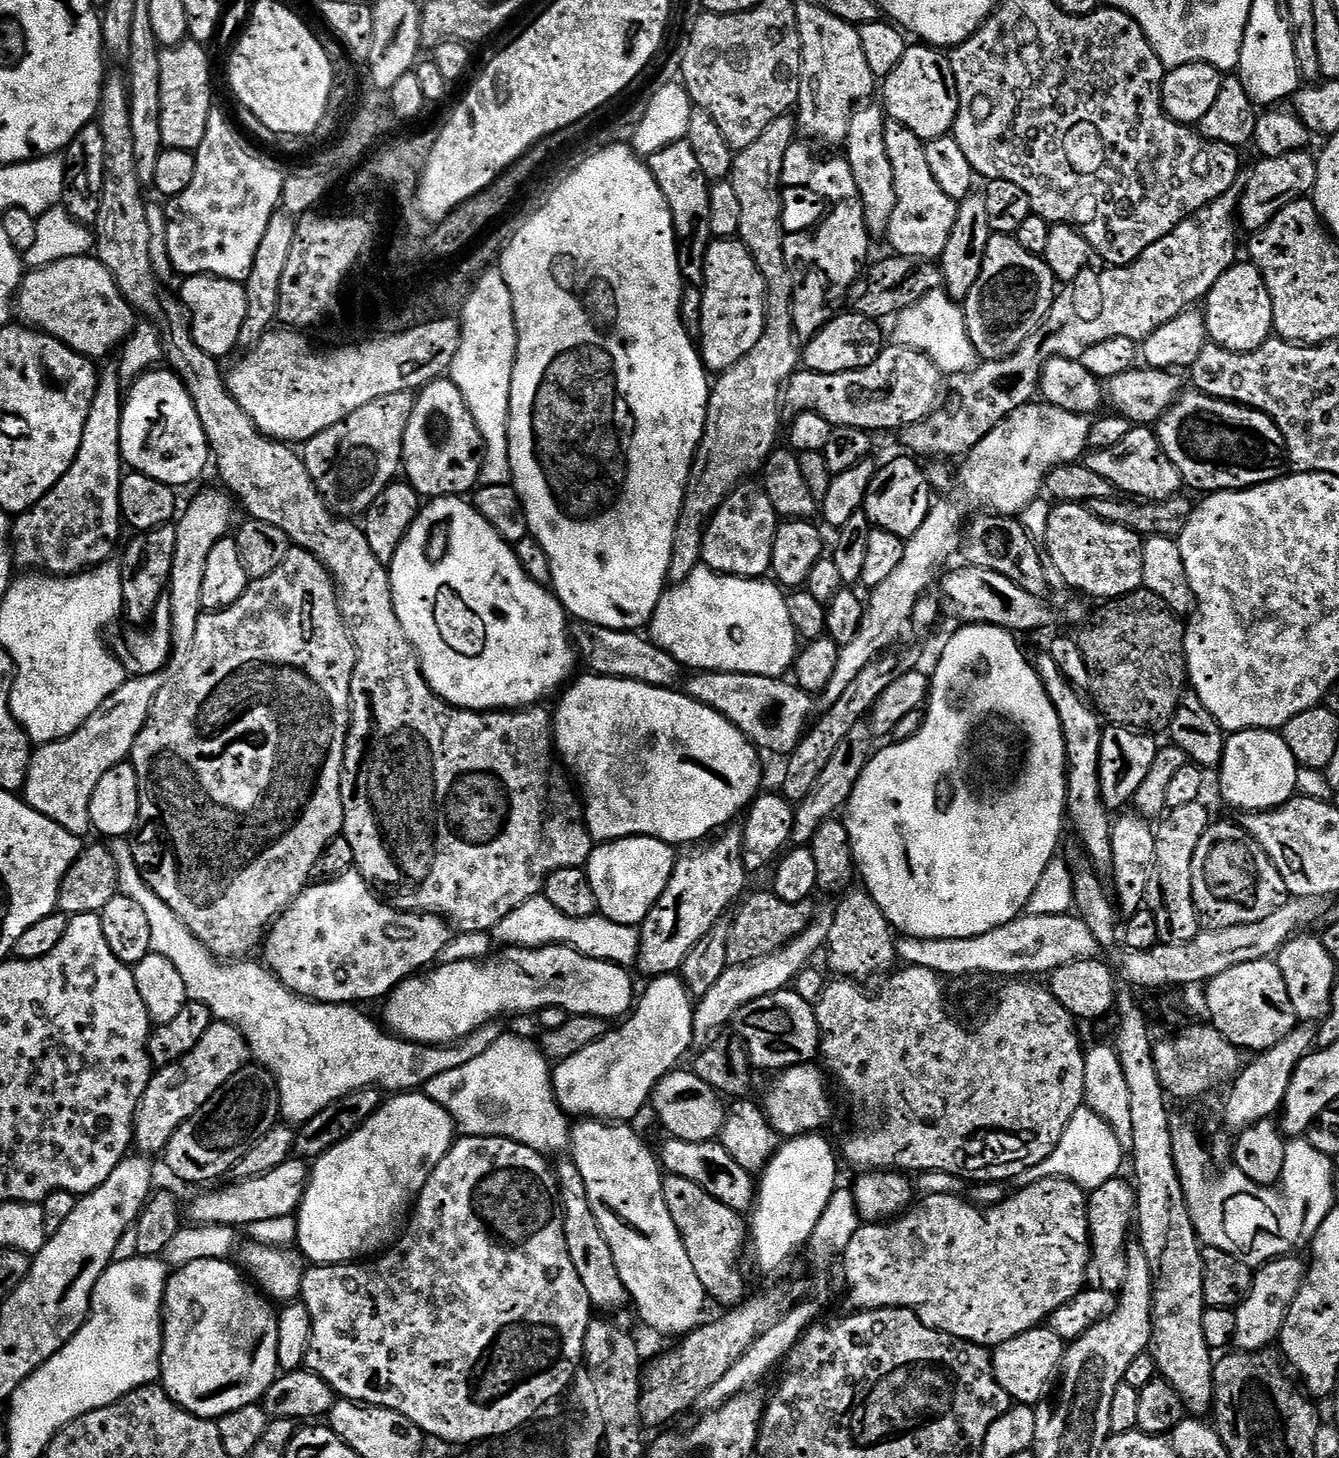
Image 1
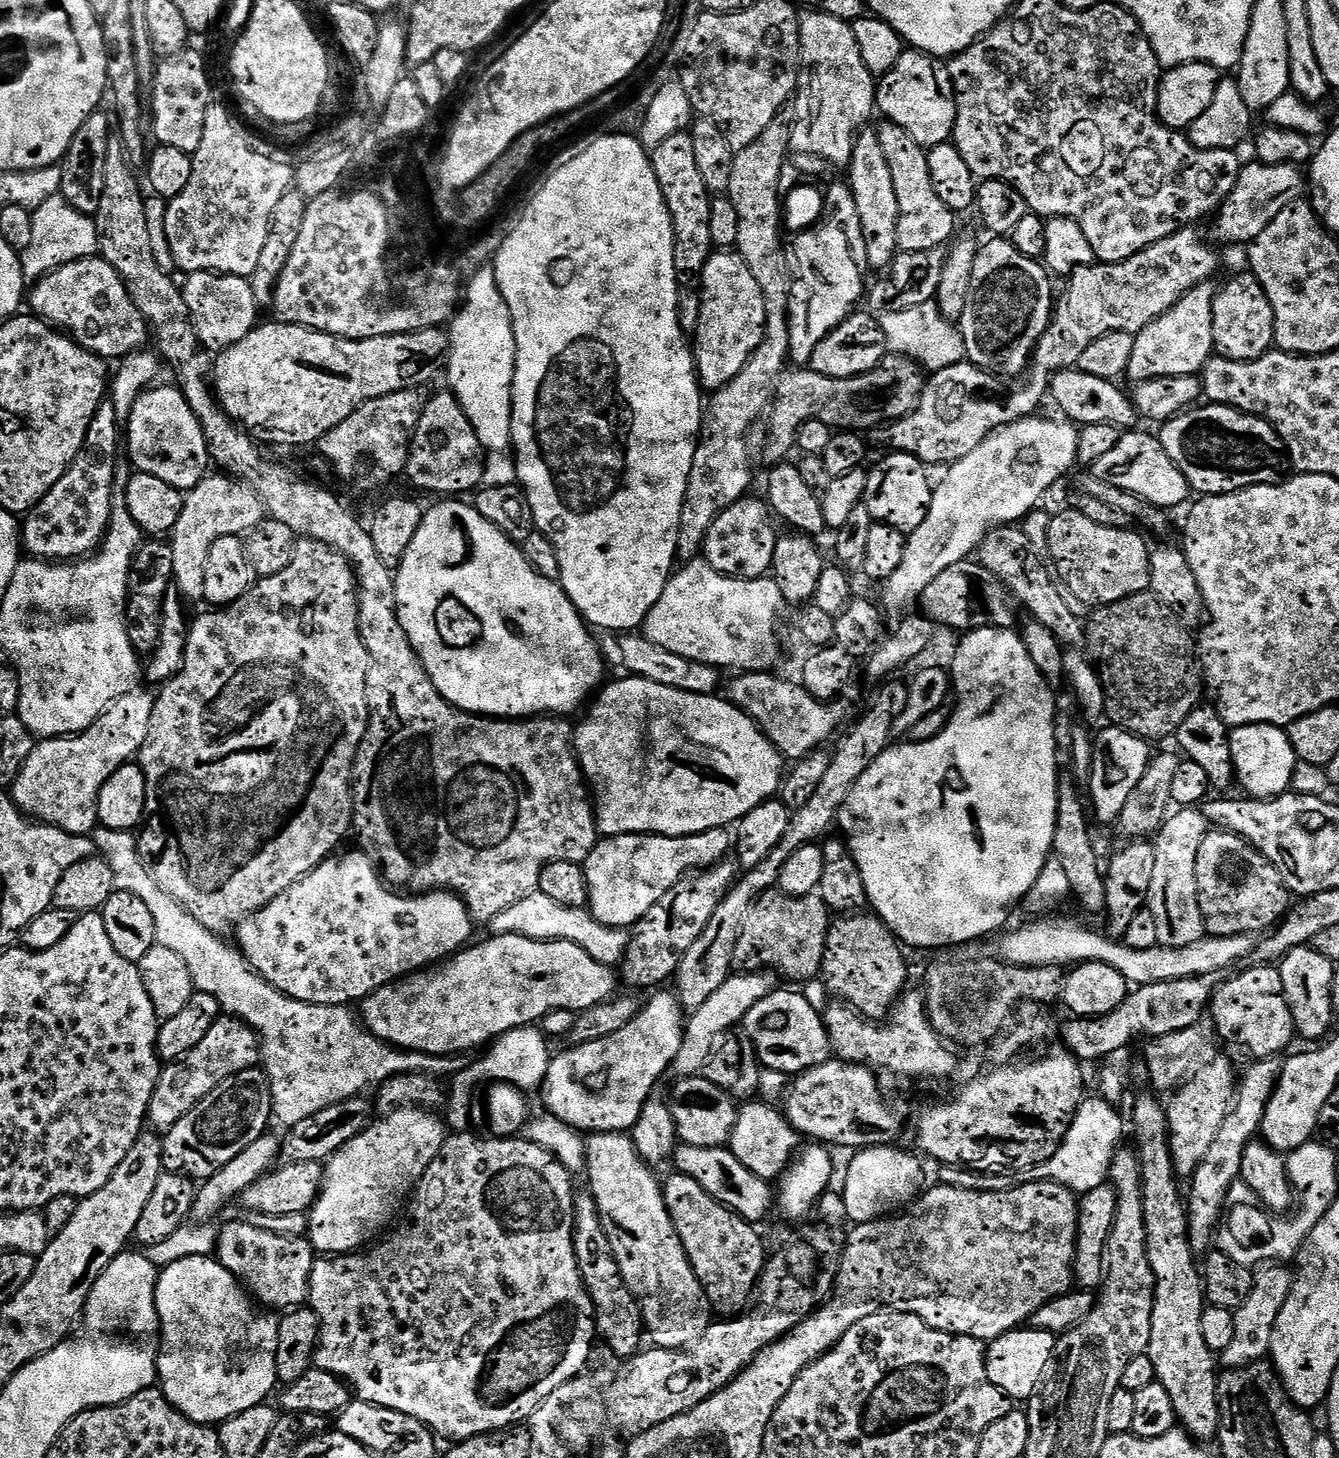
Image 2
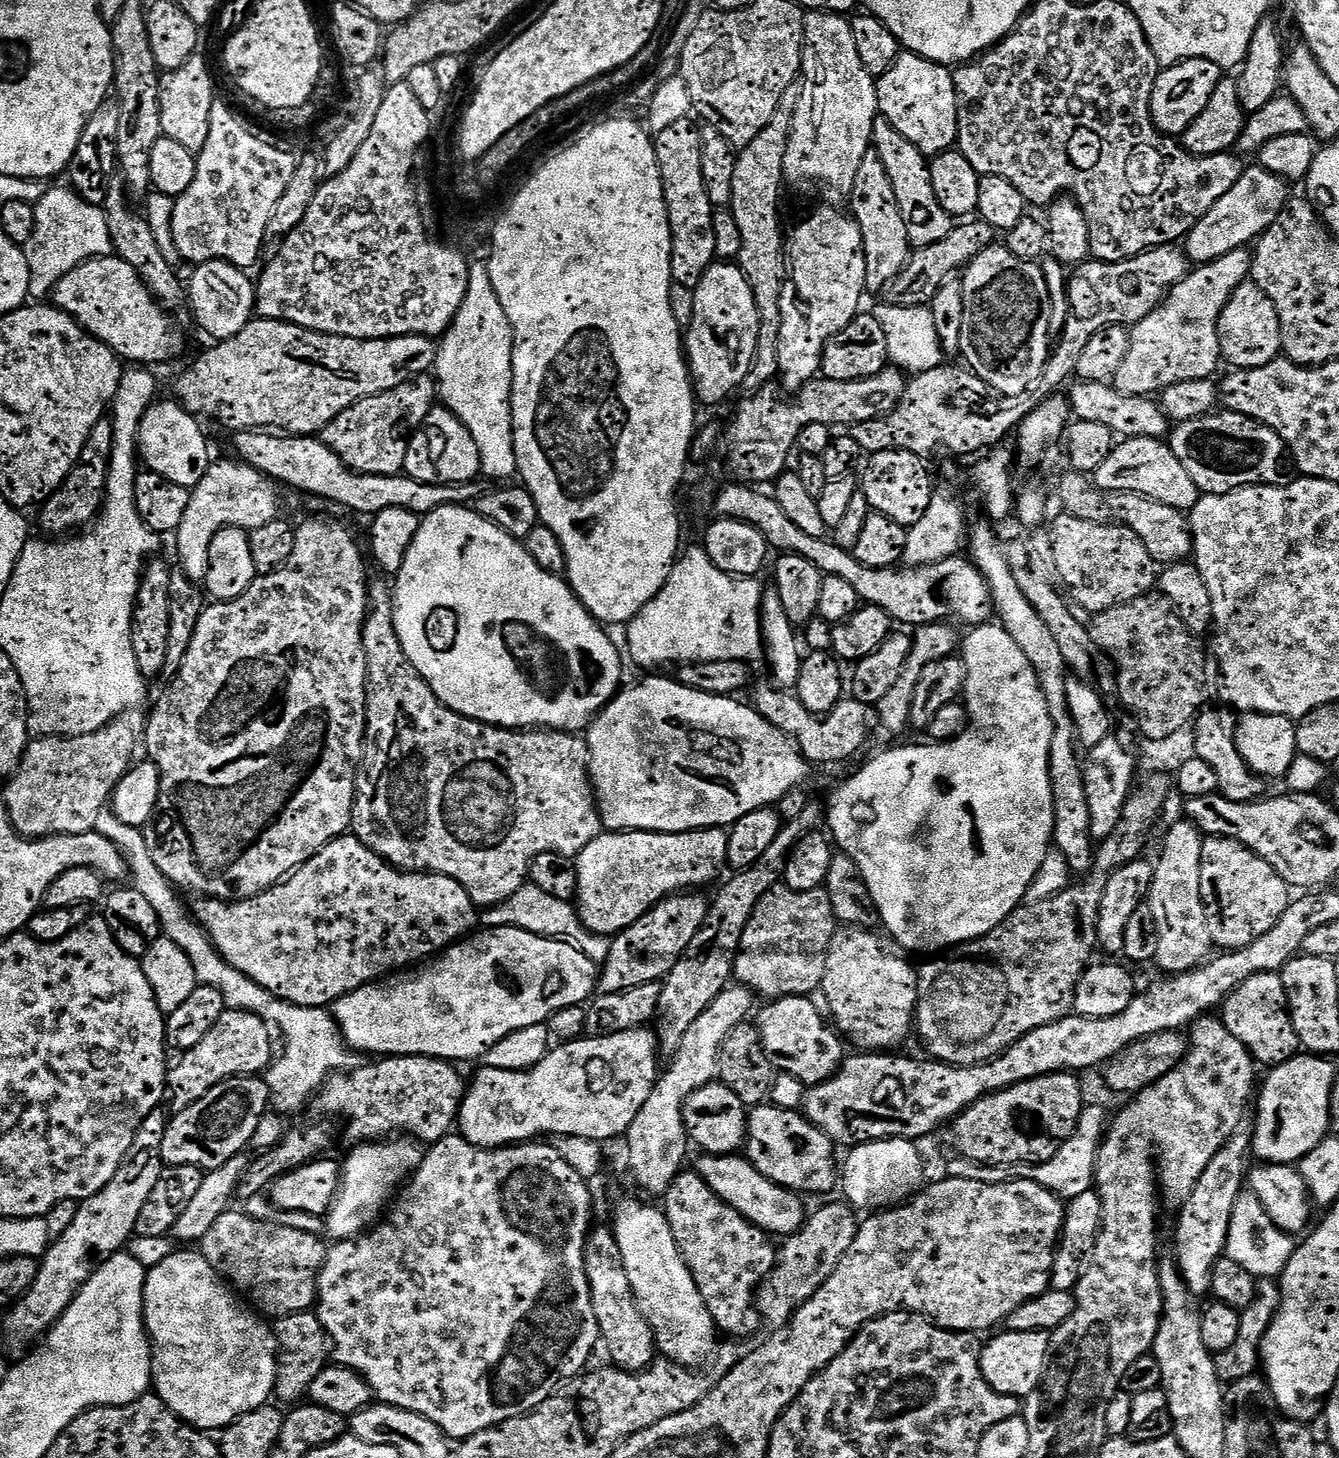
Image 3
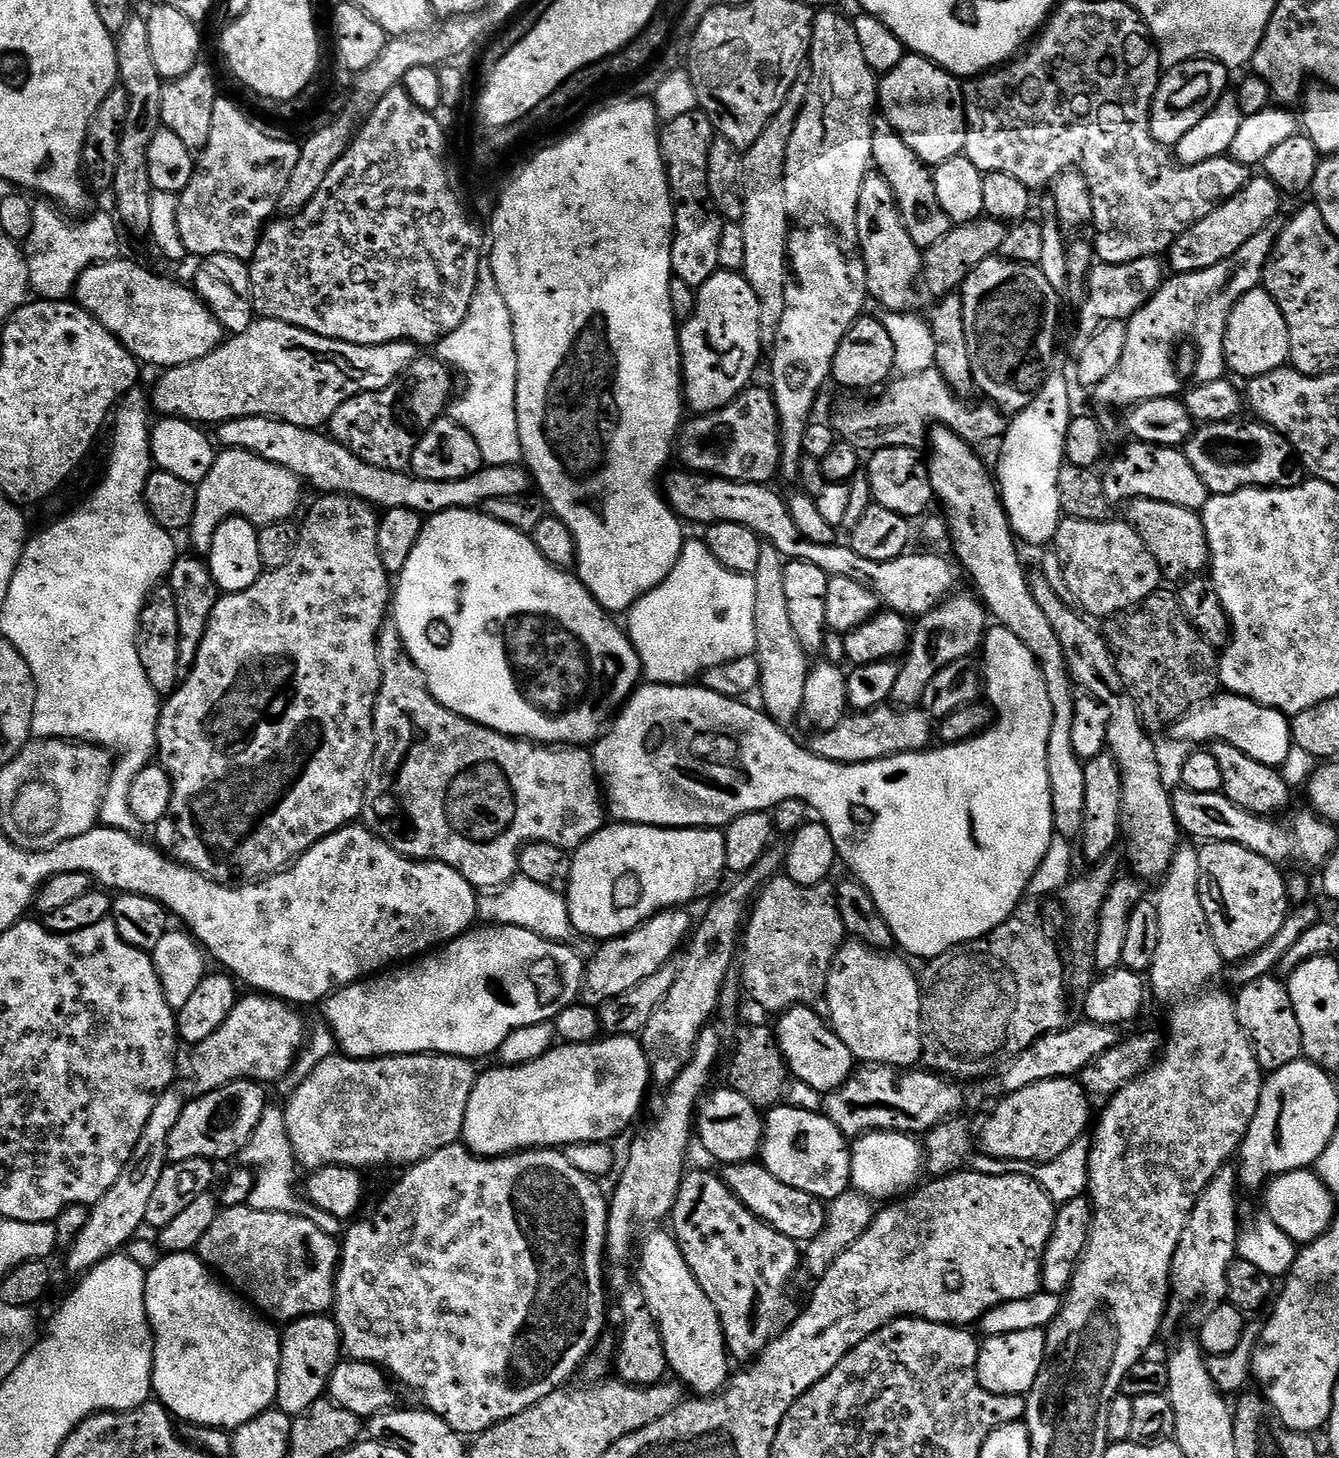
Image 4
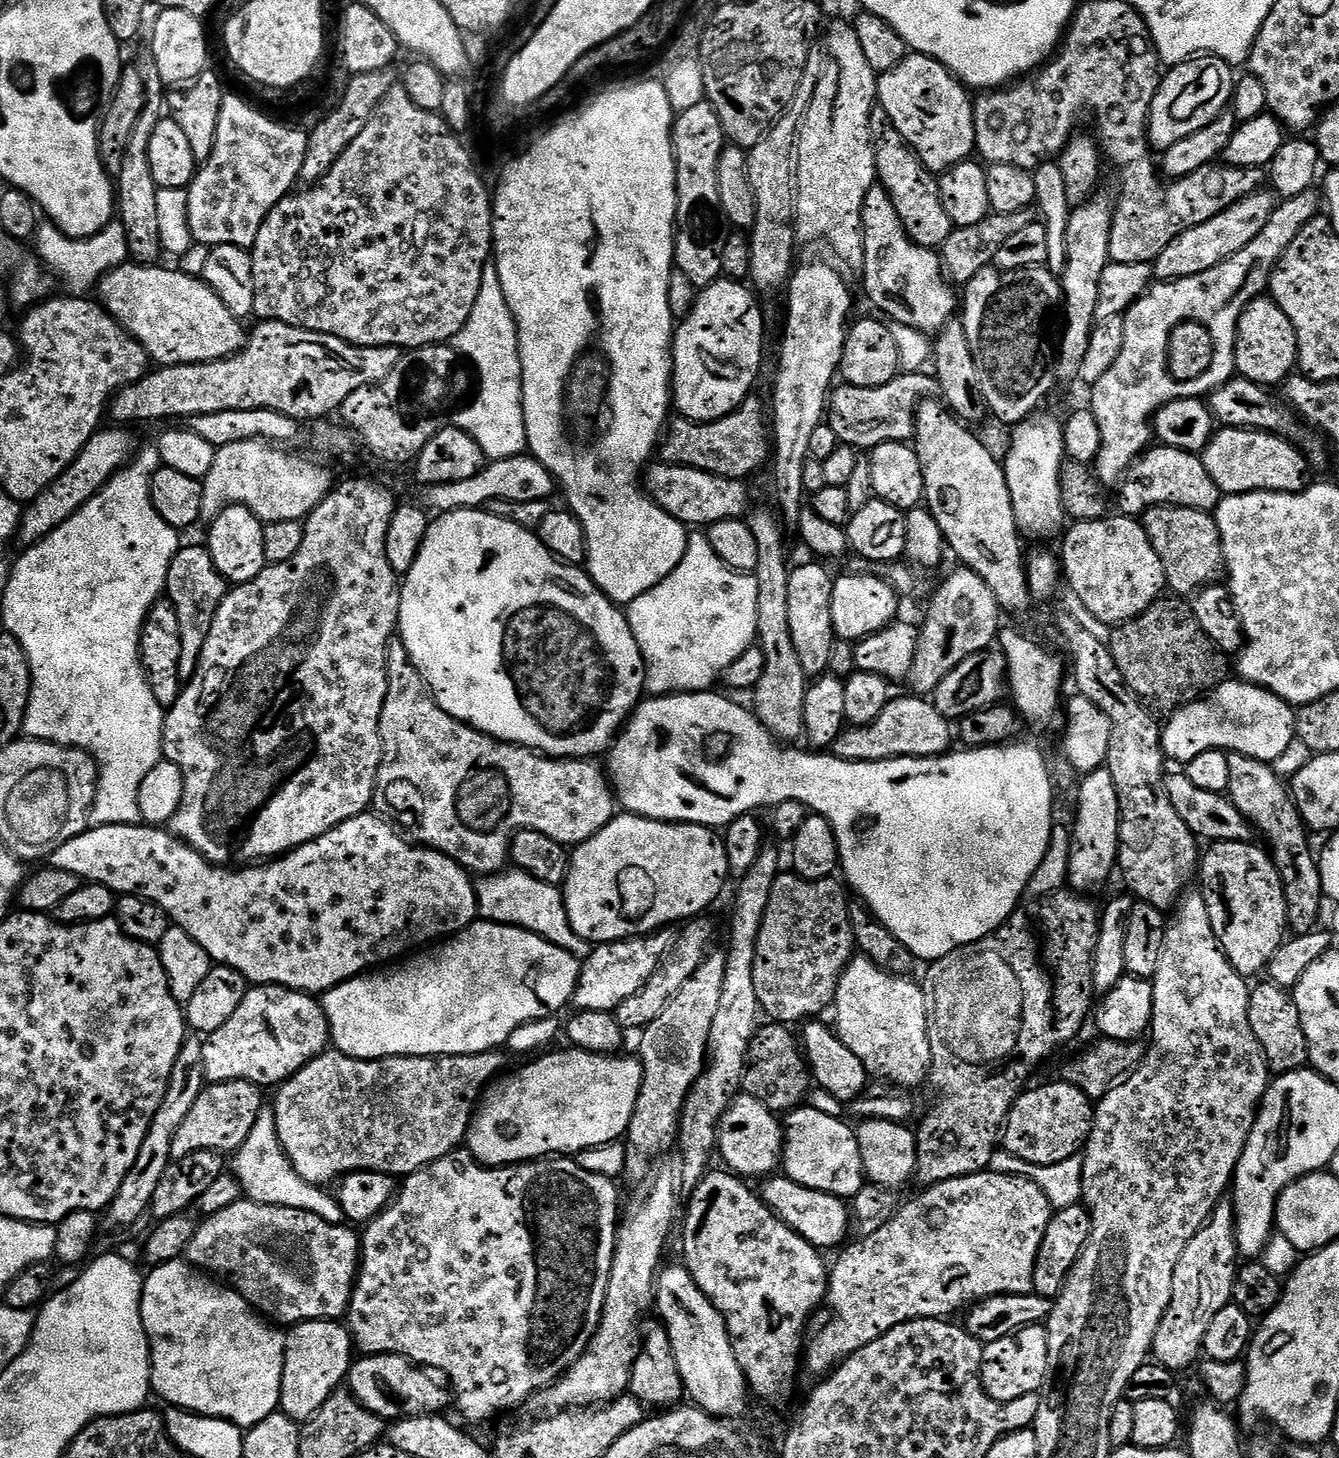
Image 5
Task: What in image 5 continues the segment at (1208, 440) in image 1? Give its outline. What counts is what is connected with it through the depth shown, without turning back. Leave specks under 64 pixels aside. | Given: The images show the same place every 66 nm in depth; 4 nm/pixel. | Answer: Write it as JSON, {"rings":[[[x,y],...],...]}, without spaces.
{"rings":[[[1221,427],[1204,448],[1202,459],[1210,478],[1221,493],[1237,496],[1243,492],[1303,492],[1310,483],[1307,456],[1291,439],[1254,428]]]}

